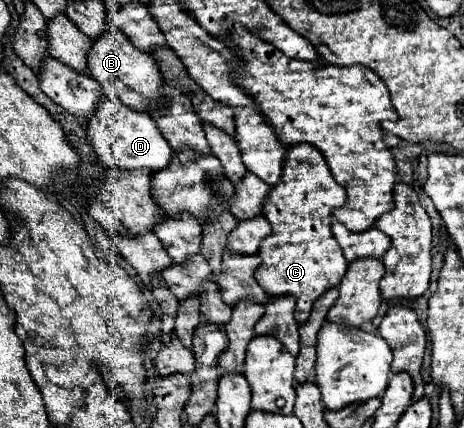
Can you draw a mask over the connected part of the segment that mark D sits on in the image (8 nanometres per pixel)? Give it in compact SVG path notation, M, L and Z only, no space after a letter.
M103 97L101 103L97 103L97 109L93 111L91 119L87 121L85 133L99 161L105 163L107 167L121 167L121 169L147 167L151 171L159 171L161 167L167 167L169 159L173 157L173 151L169 143L165 143L161 131L157 131L153 117L123 105L119 99Z

